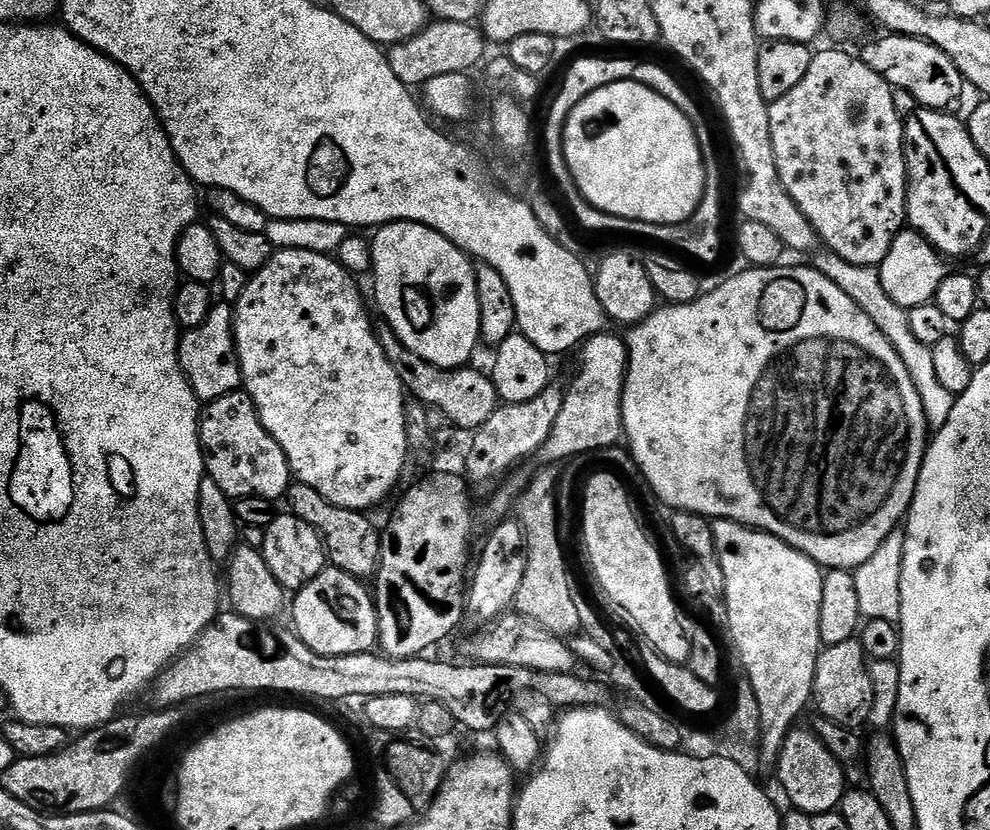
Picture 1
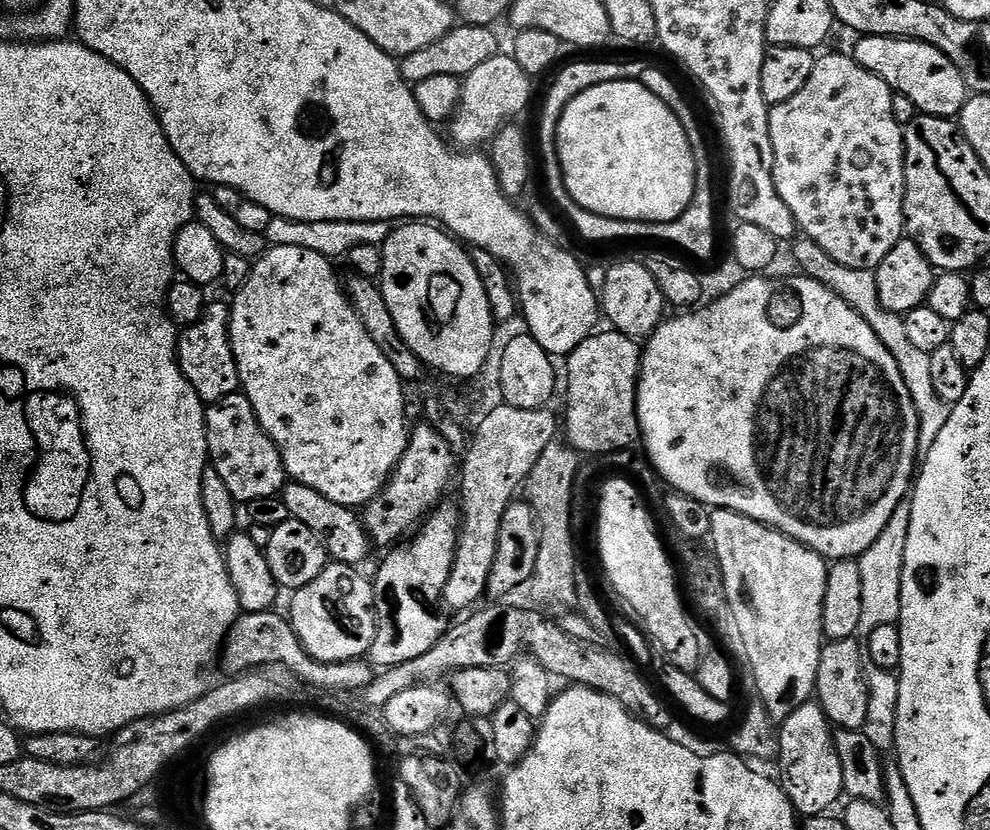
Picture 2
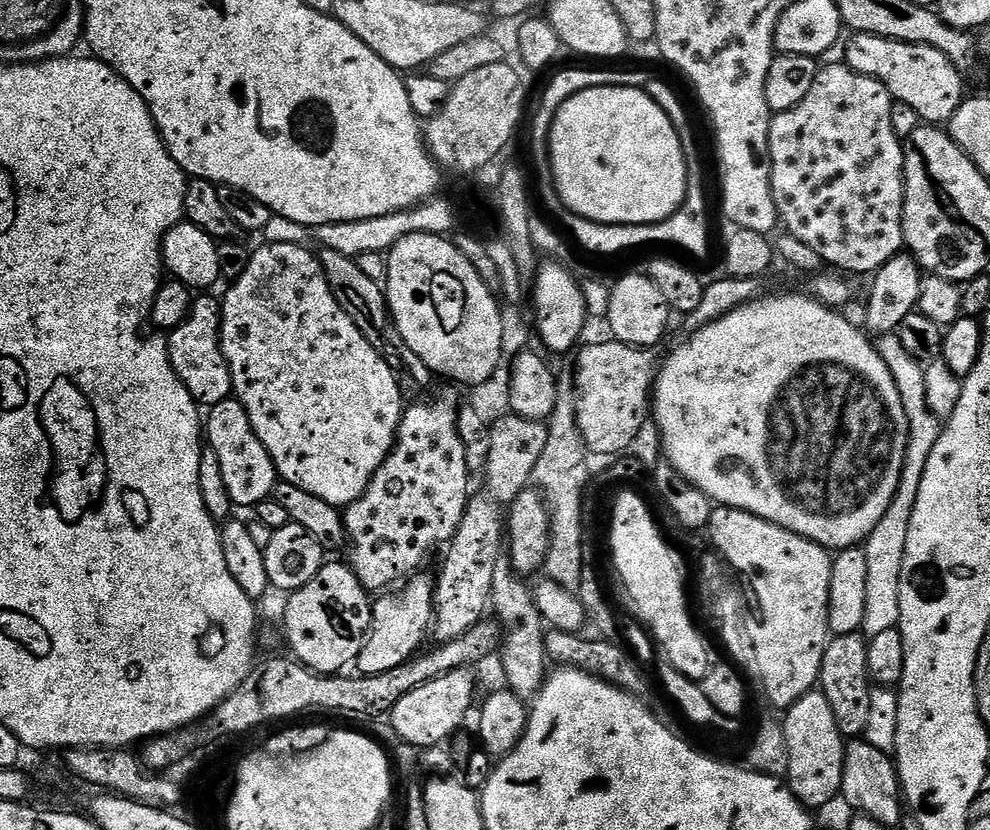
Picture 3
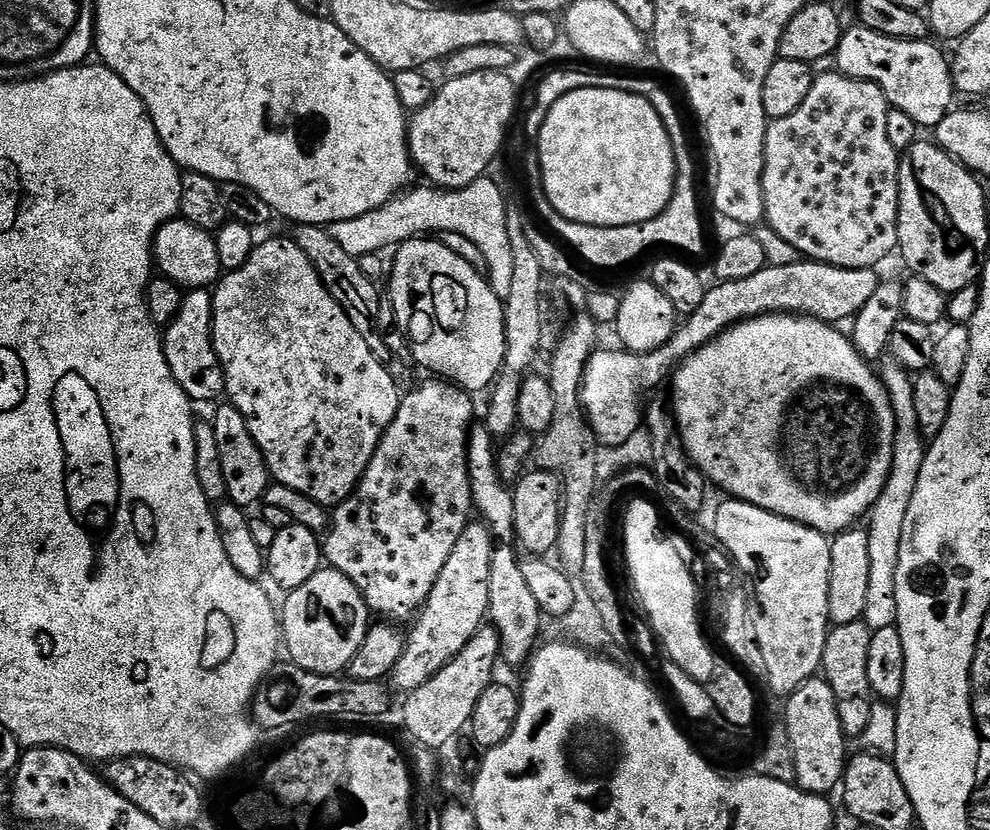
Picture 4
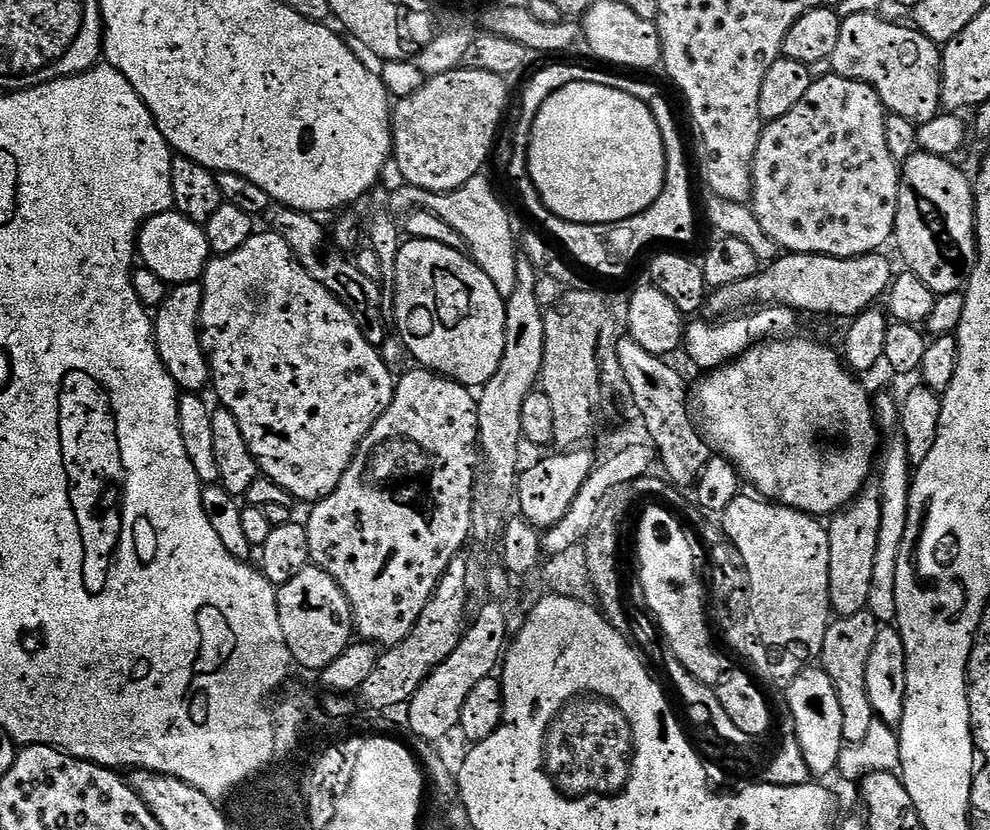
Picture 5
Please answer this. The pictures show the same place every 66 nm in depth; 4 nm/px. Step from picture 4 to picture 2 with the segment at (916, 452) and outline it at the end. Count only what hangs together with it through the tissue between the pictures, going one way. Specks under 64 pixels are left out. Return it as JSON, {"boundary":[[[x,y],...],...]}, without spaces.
{"boundary":[[[905,502],[894,510],[890,522],[886,522],[886,530],[878,534],[878,542],[870,546],[864,555],[859,557],[862,574],[862,622],[860,632],[867,634],[878,626],[890,626],[900,619],[902,610],[902,570],[906,554],[906,540],[910,534],[911,503]]]}

